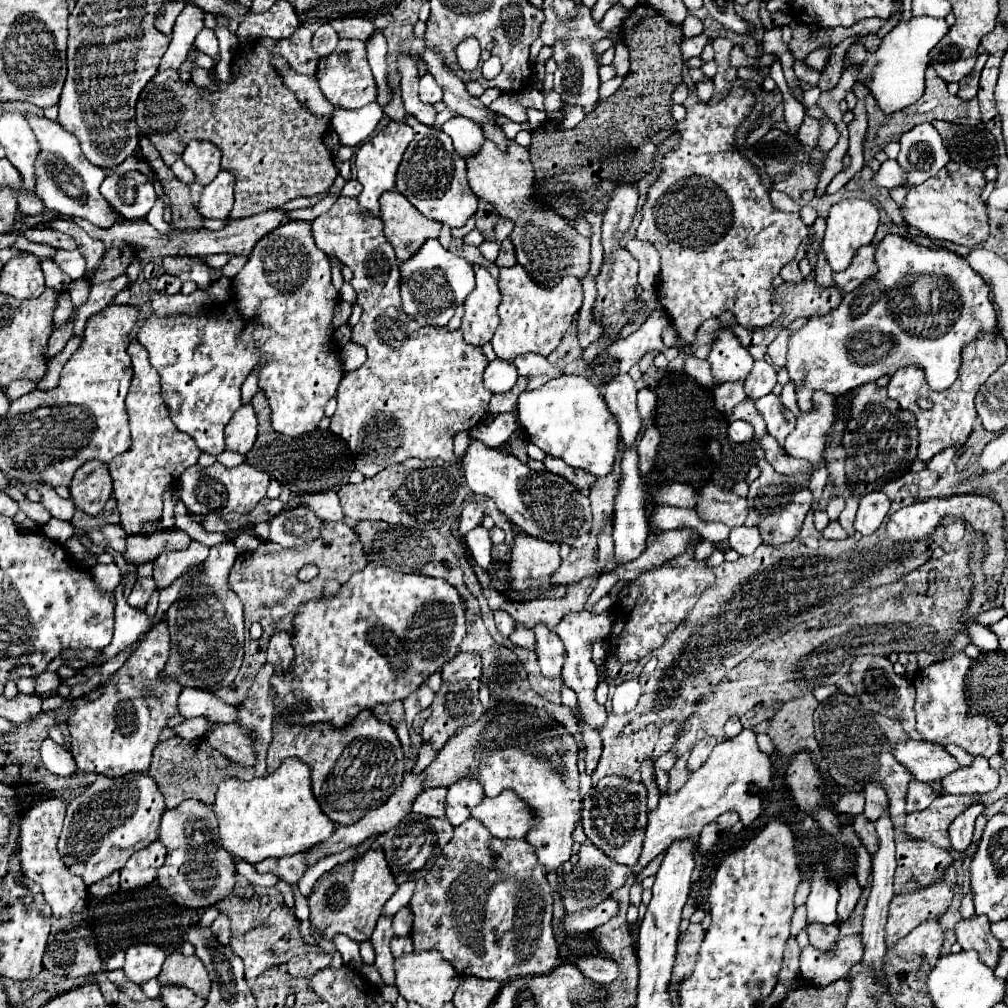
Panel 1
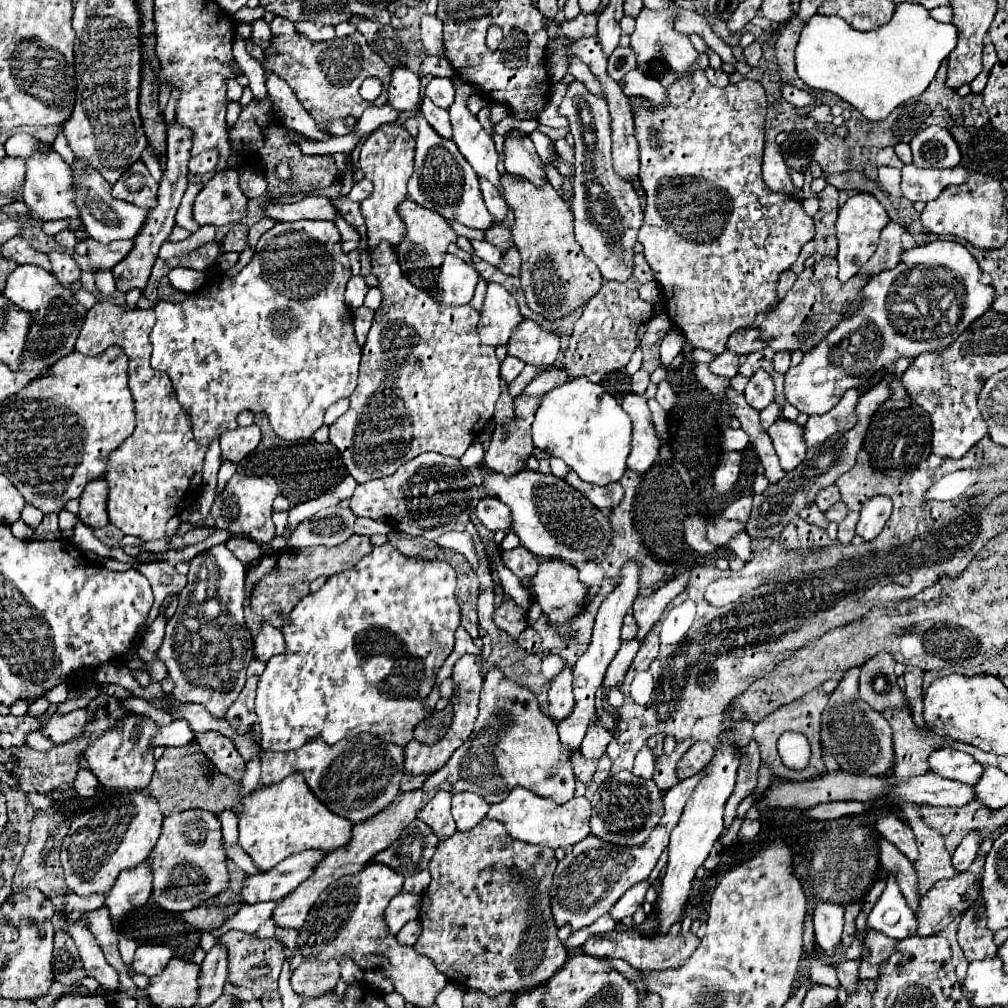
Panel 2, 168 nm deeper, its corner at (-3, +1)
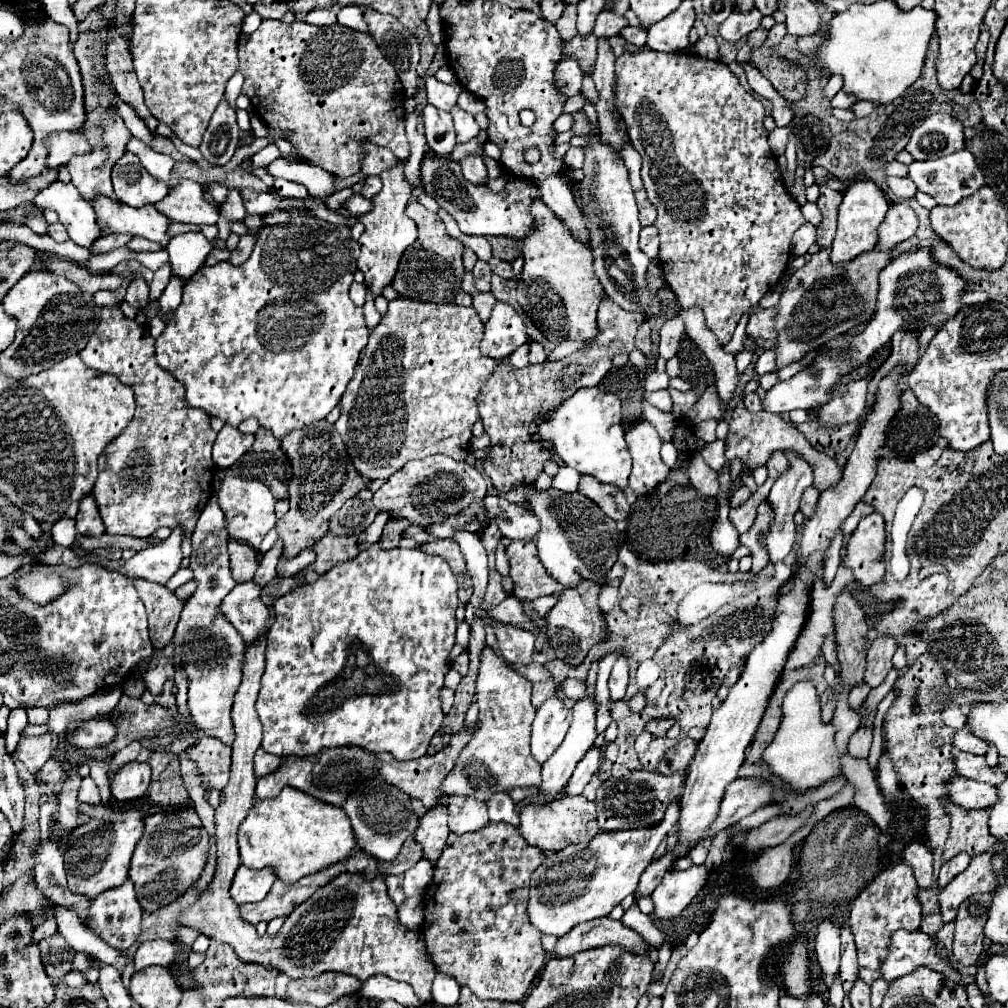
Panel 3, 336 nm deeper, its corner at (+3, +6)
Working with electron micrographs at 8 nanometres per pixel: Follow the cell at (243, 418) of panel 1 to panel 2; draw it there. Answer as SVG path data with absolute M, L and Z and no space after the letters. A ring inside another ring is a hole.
M257 425L237 427L235 431L225 431L221 437L221 461L239 463L247 457L261 441L261 431Z

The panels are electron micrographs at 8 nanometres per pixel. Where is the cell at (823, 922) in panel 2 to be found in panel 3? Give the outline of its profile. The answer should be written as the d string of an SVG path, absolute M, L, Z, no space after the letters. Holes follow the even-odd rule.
M825 920L817 926L815 954L825 972L825 984L831 986L833 976L839 972L839 926L835 922Z

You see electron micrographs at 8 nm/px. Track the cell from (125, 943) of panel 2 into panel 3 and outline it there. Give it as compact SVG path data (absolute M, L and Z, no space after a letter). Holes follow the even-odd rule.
M129 878L117 886L105 890L91 902L89 926L113 948L127 950L141 930L141 906L135 896L135 886Z

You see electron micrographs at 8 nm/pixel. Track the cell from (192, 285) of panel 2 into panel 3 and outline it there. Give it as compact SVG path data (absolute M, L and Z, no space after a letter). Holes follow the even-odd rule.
M171 276L167 288L163 290L161 298L159 298L159 306L161 306L161 312L159 316L163 318L163 314L167 314L169 310L175 310L181 302L181 294L183 294L183 286L185 286L185 280L181 280L179 276Z

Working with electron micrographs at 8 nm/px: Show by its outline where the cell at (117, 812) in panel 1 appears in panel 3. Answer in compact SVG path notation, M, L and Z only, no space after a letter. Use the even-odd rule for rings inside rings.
M117 810L111 822L101 828L91 826L91 822L77 826L77 830L73 830L73 834L69 834L69 838L59 846L65 856L69 890L73 890L75 894L85 894L93 900L103 890L121 886L127 880L129 858L133 856L133 850L141 840L143 830L145 818L139 810Z

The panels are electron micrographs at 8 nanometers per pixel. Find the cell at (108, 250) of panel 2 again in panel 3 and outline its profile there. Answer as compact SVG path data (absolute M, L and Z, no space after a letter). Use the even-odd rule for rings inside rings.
M133 236L125 246L129 250L133 250L133 252L155 252L155 250L161 250L161 246L157 246L157 242L145 240L141 236Z

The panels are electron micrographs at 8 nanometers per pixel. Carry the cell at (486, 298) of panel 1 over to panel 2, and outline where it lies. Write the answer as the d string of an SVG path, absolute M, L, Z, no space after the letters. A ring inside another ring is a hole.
M489 283L485 305L481 309L479 339L485 345L507 345L513 329L523 321L517 301L497 283Z

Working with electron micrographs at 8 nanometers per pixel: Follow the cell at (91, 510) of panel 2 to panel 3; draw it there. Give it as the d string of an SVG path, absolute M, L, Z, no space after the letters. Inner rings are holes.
M87 494L79 502L79 512L75 516L77 532L85 536L101 536L105 532L105 526L101 522L101 516L97 514L97 504L93 502L93 494Z

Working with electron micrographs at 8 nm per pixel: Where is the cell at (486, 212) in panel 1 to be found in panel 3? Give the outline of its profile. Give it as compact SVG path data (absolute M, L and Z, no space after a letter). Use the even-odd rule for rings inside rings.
M493 236L493 238L487 238L487 240L493 246L495 258L501 258L501 260L507 260L507 262L513 262L517 258L517 240L501 238L501 236Z

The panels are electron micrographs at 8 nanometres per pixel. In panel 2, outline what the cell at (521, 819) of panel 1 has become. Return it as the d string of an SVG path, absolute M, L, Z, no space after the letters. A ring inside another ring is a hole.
M519 787L515 791L511 791L511 795L505 801L491 805L491 811L487 817L501 821L513 839L549 847L549 849L571 847L591 835L591 829L589 829L591 803L585 797L573 797L569 803L557 805L551 799L537 797L535 793Z

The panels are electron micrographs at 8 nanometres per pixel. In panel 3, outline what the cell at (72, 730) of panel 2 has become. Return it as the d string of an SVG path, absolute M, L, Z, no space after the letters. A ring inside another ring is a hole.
M91 718L81 722L81 726L77 726L77 730L73 730L73 738L69 738L69 742L73 742L79 748L95 748L101 744L107 744L115 738L117 728L105 720L105 718Z

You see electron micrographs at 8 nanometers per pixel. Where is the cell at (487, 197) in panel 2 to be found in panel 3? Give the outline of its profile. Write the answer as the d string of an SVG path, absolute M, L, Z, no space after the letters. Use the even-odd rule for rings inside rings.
M467 156L461 160L461 166L463 166L463 176L469 182L473 182L475 186L487 186L489 178L487 178L487 168L481 156Z

